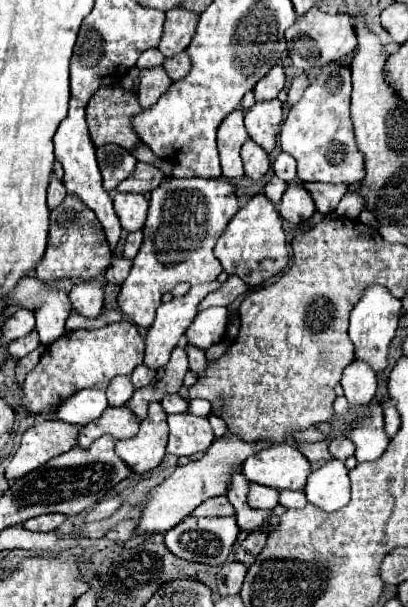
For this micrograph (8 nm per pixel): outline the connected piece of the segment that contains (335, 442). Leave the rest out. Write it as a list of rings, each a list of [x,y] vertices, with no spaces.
[[[336,437],[328,443],[328,449],[330,449],[330,455],[334,459],[342,459],[346,461],[350,455],[354,455],[354,443],[350,439],[344,439],[344,437]]]

